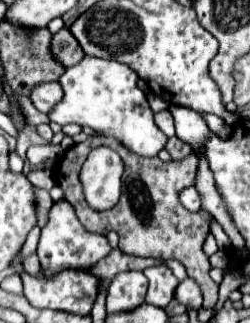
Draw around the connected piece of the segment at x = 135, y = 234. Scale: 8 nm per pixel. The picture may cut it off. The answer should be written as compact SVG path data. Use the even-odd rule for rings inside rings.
M88 137L84 143L78 143L70 149L66 149L58 161L56 161L56 183L64 191L64 199L72 203L76 209L76 215L84 229L92 233L106 233L116 231L120 237L120 249L128 255L140 255L140 257L160 257L160 259L178 259L184 267L190 279L194 279L204 295L204 307L214 307L218 301L218 283L210 277L210 263L206 253L202 251L204 237L208 235L210 227L210 213L190 213L180 201L178 191L194 185L198 159L196 155L190 155L182 161L168 161L164 163L160 157L140 157L132 151L128 151L120 141L112 137ZM98 145L106 145L114 149L122 161L124 161L124 189L120 195L120 201L108 209L108 211L96 211L92 209L82 195L82 187L78 181L70 181L70 173L78 173L82 163L88 157L88 149L94 149Z

